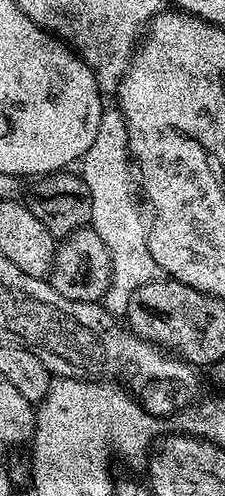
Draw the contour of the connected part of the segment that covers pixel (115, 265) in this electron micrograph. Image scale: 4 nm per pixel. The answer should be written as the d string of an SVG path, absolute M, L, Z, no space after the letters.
M105 108L102 119L98 123L98 135L94 135L94 143L90 143L90 151L86 151L86 155L82 159L83 165L82 176L85 183L88 184L88 194L92 197L90 225L91 228L98 231L98 235L102 235L102 243L106 243L112 260L112 283L108 286L108 291L102 298L103 308L112 311L115 310L115 305L127 306L130 295L134 295L134 291L138 287L142 287L151 281L159 281L162 277L158 263L154 261L147 249L148 230L146 228L146 217L144 219L143 215L140 214L140 203L142 207L142 201L138 196L138 177L134 172L134 161L128 150L126 123L118 108Z

